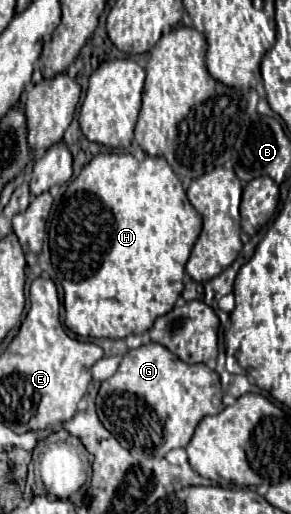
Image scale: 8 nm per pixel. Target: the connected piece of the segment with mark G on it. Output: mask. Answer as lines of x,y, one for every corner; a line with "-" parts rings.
148,343
128,351
120,361
118,371
100,385
96,405
100,409
100,417
104,417
104,427
118,439
118,443
122,443
122,447
126,447
130,453
144,451
152,453
154,457
164,457
174,447
186,447
196,425
204,417
218,415
224,409
218,373
204,363
188,365
158,343

